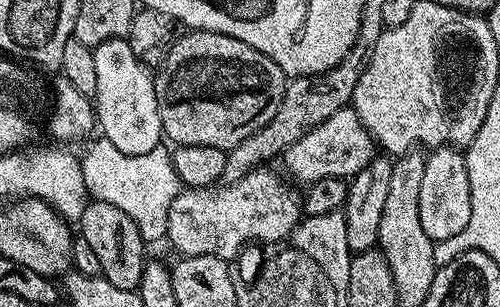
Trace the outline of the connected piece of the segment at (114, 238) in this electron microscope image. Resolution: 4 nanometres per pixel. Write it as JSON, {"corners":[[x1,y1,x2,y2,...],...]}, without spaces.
{"corners":[[91,199,83,216,76,221,76,228,77,231,78,228,82,231,79,232,80,239,88,242,88,246,100,261,101,276,119,290,135,291,148,259,148,244,142,239,140,230,136,230,136,222,132,222,132,218,128,218,128,214,124,214,124,210,117,206,103,200]]}

